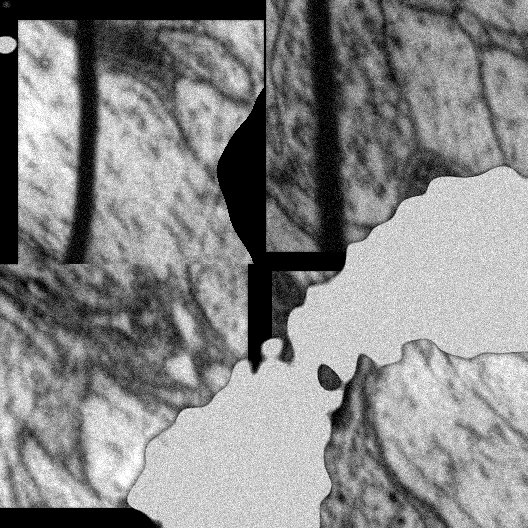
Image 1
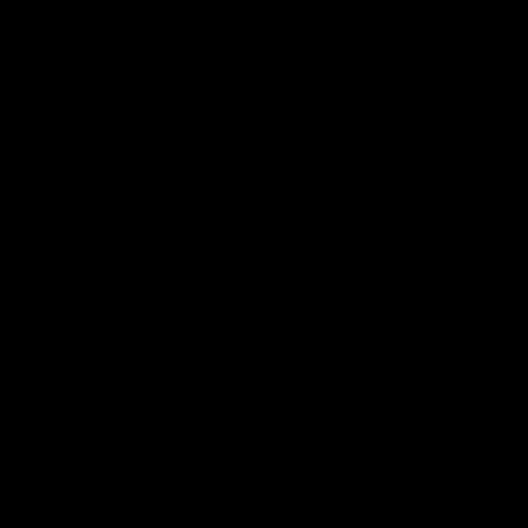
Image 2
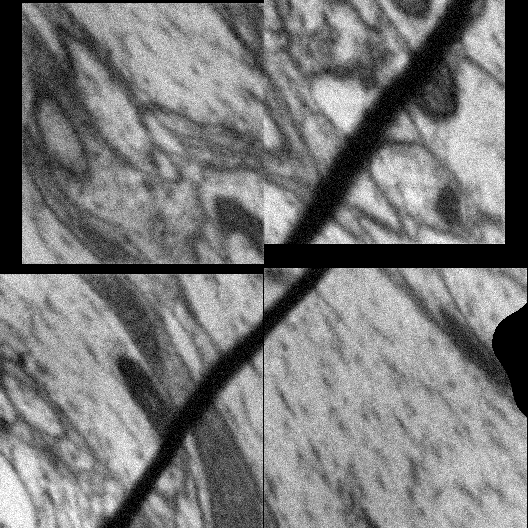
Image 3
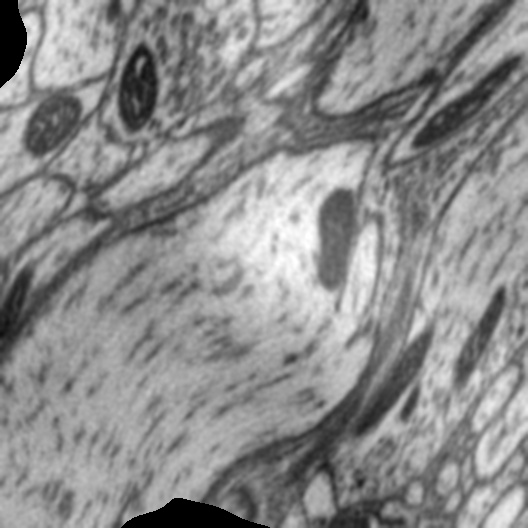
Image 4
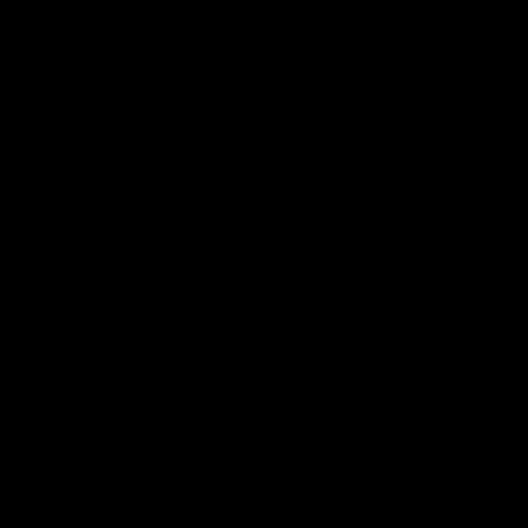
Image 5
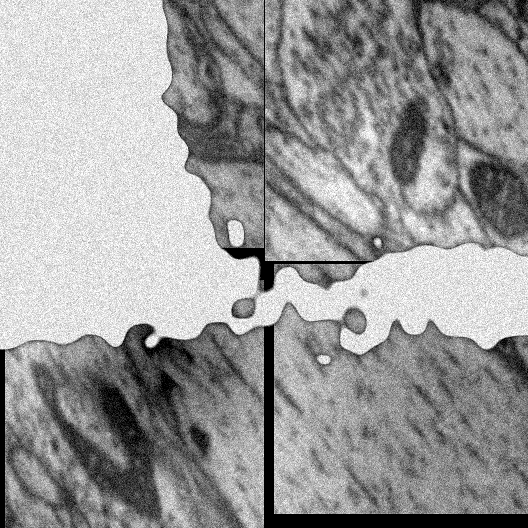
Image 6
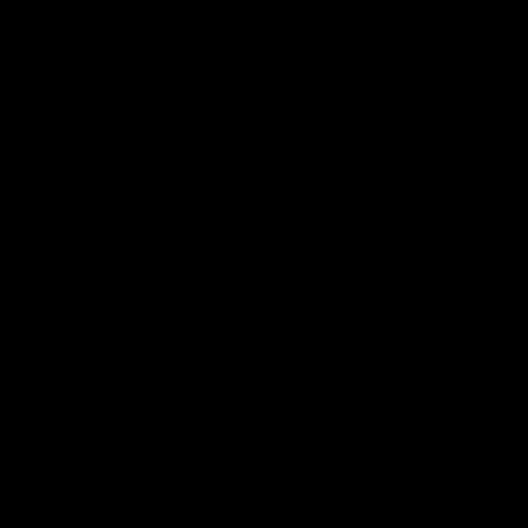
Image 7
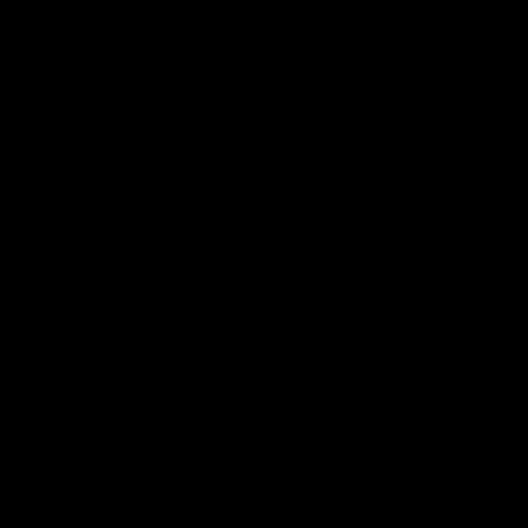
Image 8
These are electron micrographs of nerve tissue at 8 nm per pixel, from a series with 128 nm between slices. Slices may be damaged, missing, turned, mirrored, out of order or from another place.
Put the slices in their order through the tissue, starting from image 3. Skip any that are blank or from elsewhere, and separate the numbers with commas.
3, 4, 6, 1

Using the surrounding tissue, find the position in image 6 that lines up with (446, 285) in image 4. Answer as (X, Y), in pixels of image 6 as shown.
(96, 369)

